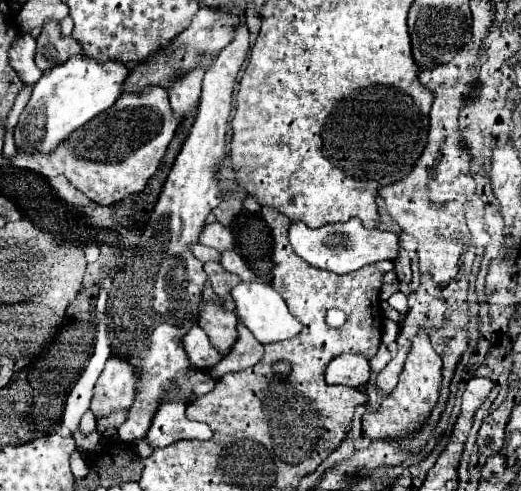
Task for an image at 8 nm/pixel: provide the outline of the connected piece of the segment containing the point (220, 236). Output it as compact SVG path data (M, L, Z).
M212 222L212 224L206 224L202 228L200 242L210 246L210 248L216 248L216 250L224 252L224 250L234 248L234 234L228 226L222 226L220 222Z

